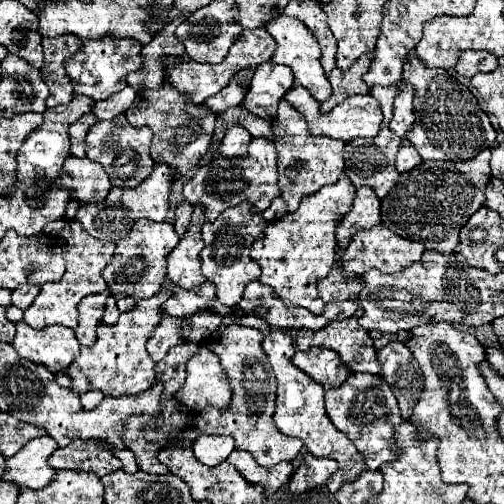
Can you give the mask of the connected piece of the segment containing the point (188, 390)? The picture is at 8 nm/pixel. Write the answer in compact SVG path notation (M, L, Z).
M199 347L199 355L187 361L187 379L175 393L175 399L193 413L201 413L209 405L225 411L231 405L231 395L219 357L211 349Z

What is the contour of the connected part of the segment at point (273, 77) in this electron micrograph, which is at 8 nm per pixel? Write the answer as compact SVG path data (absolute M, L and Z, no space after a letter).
M265 61L255 69L249 91L243 99L243 107L257 117L271 121L277 113L277 105L287 89L293 87L293 73L285 65Z

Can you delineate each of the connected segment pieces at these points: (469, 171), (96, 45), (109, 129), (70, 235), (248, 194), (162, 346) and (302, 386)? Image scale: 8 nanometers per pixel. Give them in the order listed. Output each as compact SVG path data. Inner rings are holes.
M485 149L469 161L423 161L403 173L397 185L381 199L381 223L403 239L419 241L429 251L453 253L459 243L459 231L467 219L485 203L485 185L489 173L491 149Z
M101 37L95 41L83 41L83 47L65 59L65 73L73 83L77 95L87 95L93 101L103 101L115 93L119 93L127 85L127 75L131 71L139 71L143 65L141 57L143 45L131 37Z
M119 115L115 119L107 119L107 121L97 119L95 125L87 131L85 145L87 145L87 159L103 165L103 169L107 171L113 187L133 189L133 187L141 185L143 179L147 179L151 175L153 167L155 167L155 163L149 155L151 129L131 127L125 115Z
M67 221L65 229L55 237L55 241L59 241L59 247L63 249L63 257L67 261L67 271L59 283L45 283L41 287L39 295L35 297L35 301L31 303L31 307L25 311L23 321L35 329L43 329L43 327L55 325L55 323L75 329L77 327L77 303L87 295L95 295L95 293L101 293L107 289L107 285L101 277L101 271L111 261L115 243L99 241L99 239L91 237L87 231L81 229L81 225L77 221Z
M253 139L249 143L247 157L217 157L217 149L213 149L213 157L209 165L199 167L193 177L183 185L183 197L191 205L201 205L205 211L207 221L215 221L225 209L235 207L243 201L251 203L255 213L265 211L275 197L279 197L277 185L277 149L273 141L267 139Z
M163 317L159 321L159 325L155 327L153 335L147 341L147 353L149 353L149 357L153 361L161 361L171 347L183 343L181 329L183 329L183 319Z
M271 329L263 339L263 349L269 357L269 365L277 377L277 387L279 387L273 421L281 433L301 439L313 455L329 457L329 459L335 459L339 463L339 469L327 479L327 489L331 493L335 493L345 481L353 481L355 477L359 477L367 469L363 463L363 457L361 457L361 453L357 453L353 441L347 439L345 433L335 429L335 425L331 425L331 421L325 413L325 403L323 403L325 391L323 391L323 387L291 363L291 357L295 353L293 337L281 329Z

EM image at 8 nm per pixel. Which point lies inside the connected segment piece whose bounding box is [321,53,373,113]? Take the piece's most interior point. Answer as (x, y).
(344, 84)

